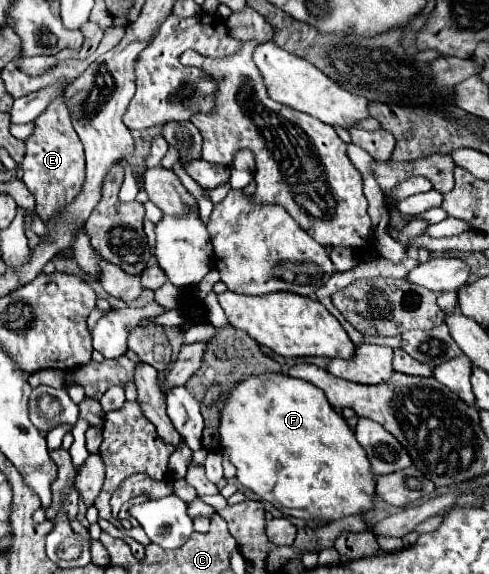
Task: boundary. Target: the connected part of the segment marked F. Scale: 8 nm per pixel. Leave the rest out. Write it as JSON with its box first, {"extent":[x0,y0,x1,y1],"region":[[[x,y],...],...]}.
{"extent":[219,373,375,521],"region":[[[285,373],[249,375],[249,379],[235,383],[223,399],[219,413],[219,435],[219,449],[235,465],[237,481],[261,499],[273,503],[283,515],[335,521],[347,515],[365,513],[373,505],[375,477],[371,473],[365,449],[357,443],[345,419],[339,417],[339,413],[329,405],[323,391],[313,383],[289,377]]]}

